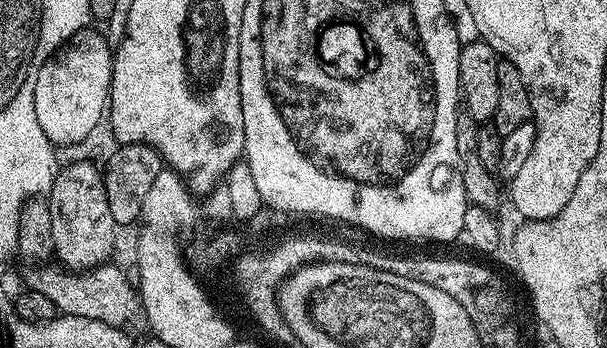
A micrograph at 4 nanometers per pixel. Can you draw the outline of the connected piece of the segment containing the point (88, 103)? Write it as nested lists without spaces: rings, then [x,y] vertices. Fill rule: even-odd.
[[[84,29],[77,32],[65,49],[58,52],[57,57],[48,60],[41,65],[37,73],[37,83],[34,92],[33,105],[37,111],[38,124],[44,130],[45,137],[56,148],[71,147],[74,143],[83,143],[99,127],[99,122],[104,122],[109,111],[111,98],[111,59],[109,58],[109,46],[106,34],[99,35],[92,29]]]

